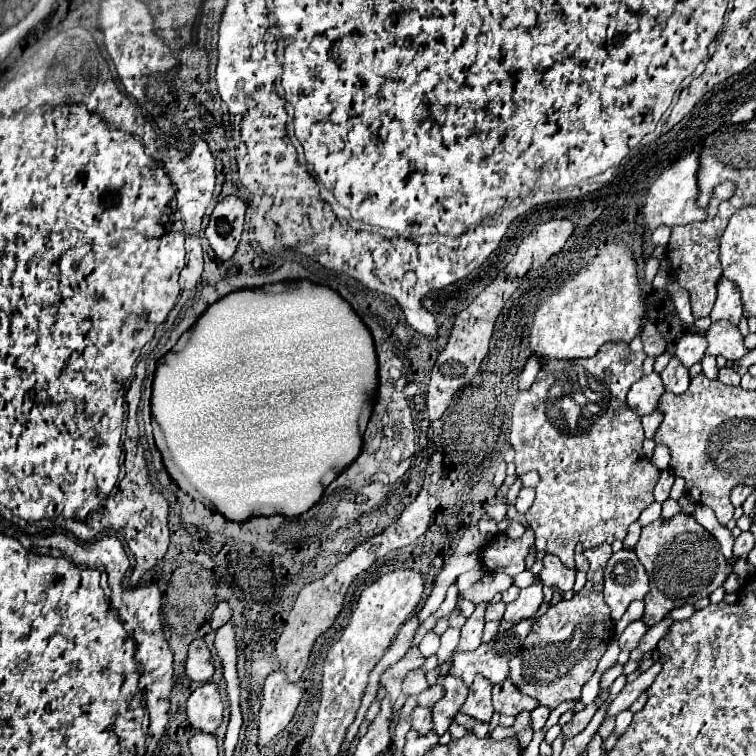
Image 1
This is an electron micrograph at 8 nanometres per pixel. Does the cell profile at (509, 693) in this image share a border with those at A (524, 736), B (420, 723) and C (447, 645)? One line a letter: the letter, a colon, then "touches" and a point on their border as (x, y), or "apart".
A: touches (522, 710)
B: apart
C: apart

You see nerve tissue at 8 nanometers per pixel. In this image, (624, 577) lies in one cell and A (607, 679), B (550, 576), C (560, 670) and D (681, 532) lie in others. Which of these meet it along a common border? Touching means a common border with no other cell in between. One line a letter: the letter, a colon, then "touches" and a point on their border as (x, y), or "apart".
A: apart
B: apart
C: touches (603, 589)
D: touches (645, 572)

